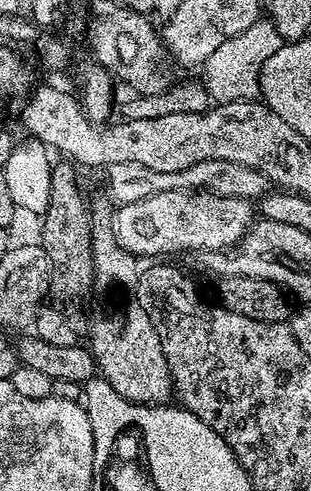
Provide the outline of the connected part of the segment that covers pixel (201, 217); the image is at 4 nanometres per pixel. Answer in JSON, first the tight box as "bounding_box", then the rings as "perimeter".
{"bounding_box":[113,191,255,257],"perimeter":[[[191,191],[151,193],[151,201],[149,197],[143,197],[139,201],[122,203],[116,210],[113,215],[113,231],[117,235],[117,243],[123,245],[125,251],[130,251],[138,257],[144,257],[144,255],[169,257],[165,255],[171,254],[172,251],[197,253],[197,245],[199,245],[199,253],[226,251],[249,234],[249,229],[255,222],[255,207],[250,200],[239,199],[236,202],[230,202],[229,199],[194,198],[191,196]]]}

